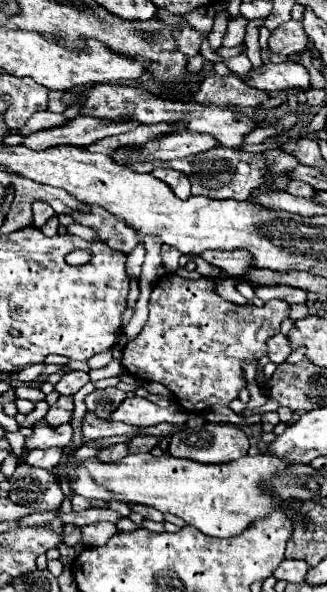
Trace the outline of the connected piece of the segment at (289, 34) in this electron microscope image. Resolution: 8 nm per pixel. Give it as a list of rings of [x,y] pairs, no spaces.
[[[287,21],[281,27],[277,27],[271,37],[269,37],[269,55],[293,55],[293,53],[301,53],[307,47],[309,37],[303,31],[303,23],[301,21]]]

